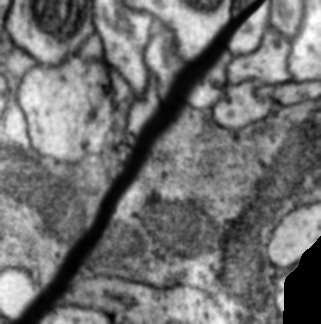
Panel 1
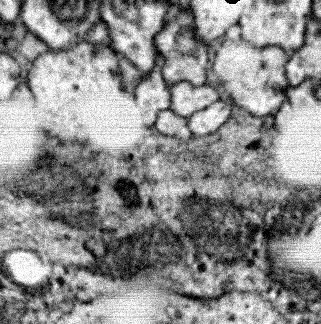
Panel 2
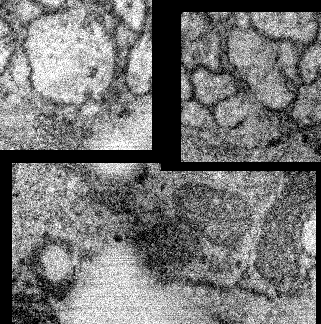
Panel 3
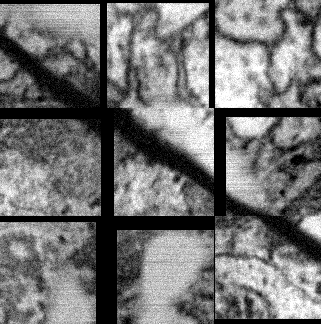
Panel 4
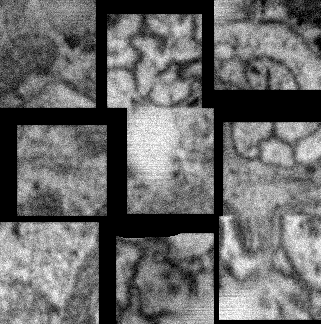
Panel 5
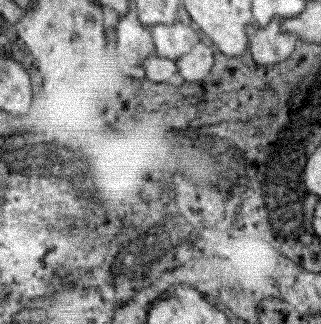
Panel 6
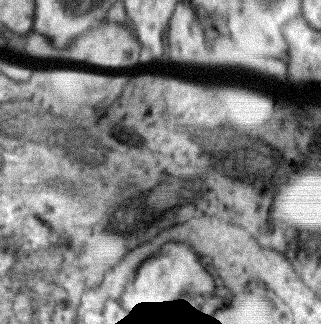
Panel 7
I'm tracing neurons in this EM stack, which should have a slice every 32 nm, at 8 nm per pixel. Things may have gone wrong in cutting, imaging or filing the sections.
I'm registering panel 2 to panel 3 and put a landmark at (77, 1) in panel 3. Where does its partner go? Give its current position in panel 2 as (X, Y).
(79, 38)

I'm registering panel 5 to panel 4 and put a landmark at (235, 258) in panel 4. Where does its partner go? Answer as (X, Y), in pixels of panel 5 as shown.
(256, 24)

